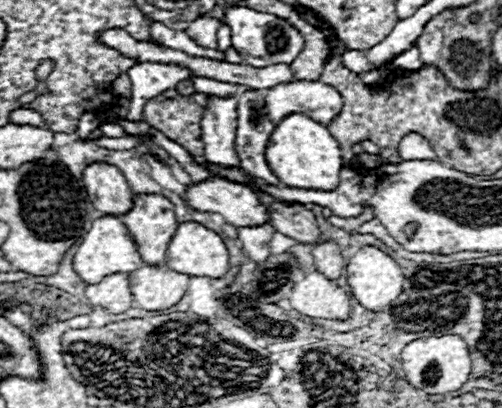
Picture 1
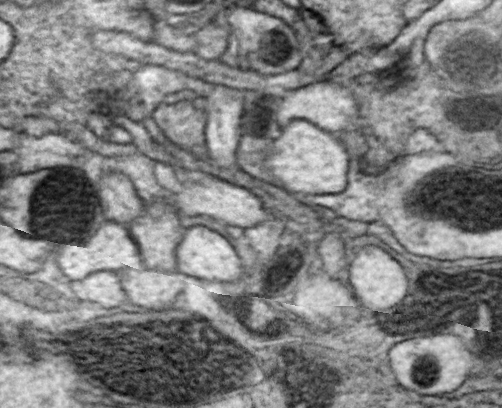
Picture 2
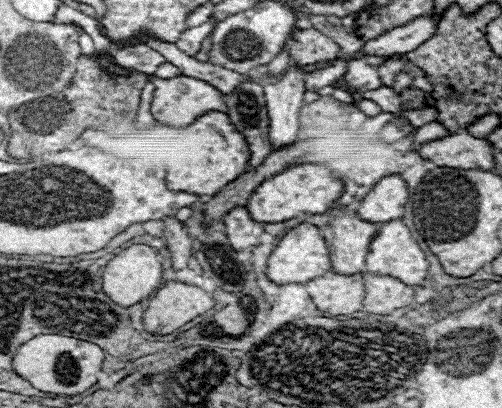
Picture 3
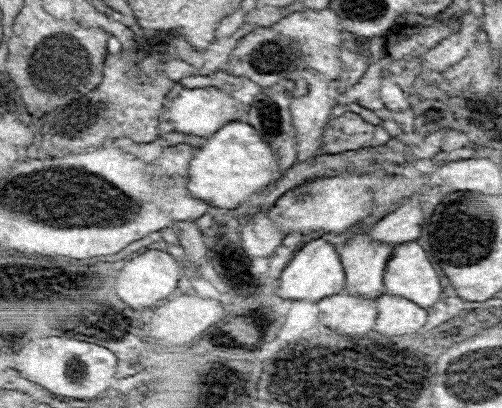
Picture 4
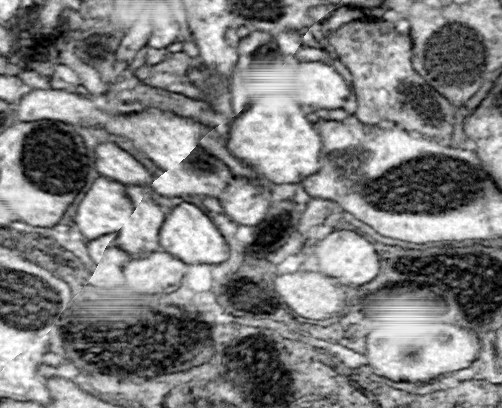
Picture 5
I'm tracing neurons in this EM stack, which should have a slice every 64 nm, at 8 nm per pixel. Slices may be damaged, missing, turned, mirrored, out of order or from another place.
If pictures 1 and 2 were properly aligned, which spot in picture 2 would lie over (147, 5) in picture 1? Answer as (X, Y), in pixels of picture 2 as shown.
(158, 9)

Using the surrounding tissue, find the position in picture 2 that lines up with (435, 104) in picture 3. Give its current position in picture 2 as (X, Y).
(75, 106)

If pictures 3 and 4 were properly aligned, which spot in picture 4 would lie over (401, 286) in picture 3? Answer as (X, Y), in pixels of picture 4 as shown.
(415, 307)

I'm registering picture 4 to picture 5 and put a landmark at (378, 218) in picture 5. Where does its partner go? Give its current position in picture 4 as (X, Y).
(122, 235)

